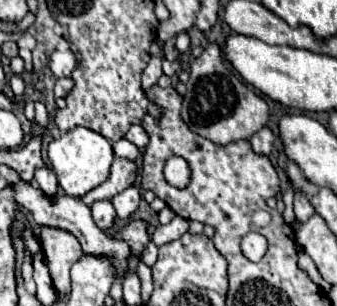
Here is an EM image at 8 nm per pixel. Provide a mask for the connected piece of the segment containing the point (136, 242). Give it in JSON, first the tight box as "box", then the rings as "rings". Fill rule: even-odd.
{"box":[117,221,149,255],"rings":[[[133,221],[129,223],[125,229],[121,229],[117,233],[117,239],[123,239],[131,245],[131,251],[135,255],[141,255],[141,251],[145,249],[145,245],[149,243],[149,235],[147,235],[147,225],[143,221]]]}

